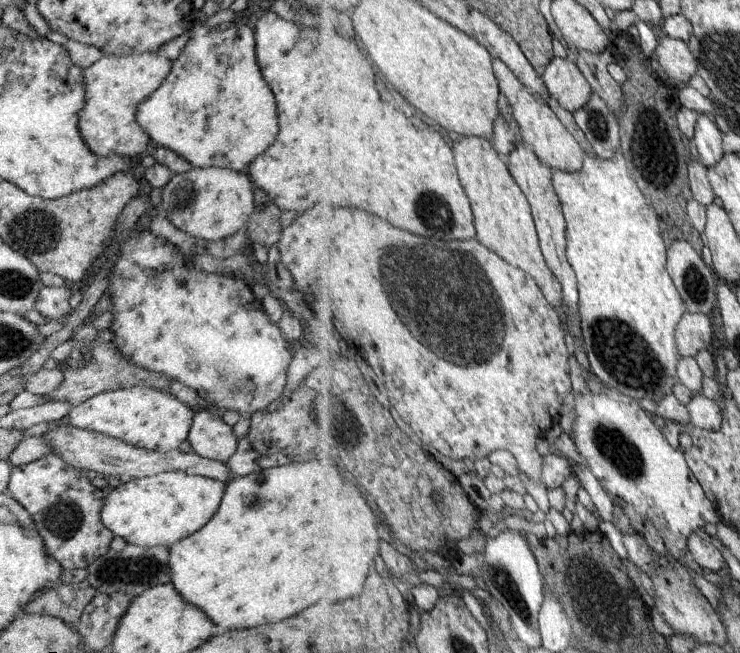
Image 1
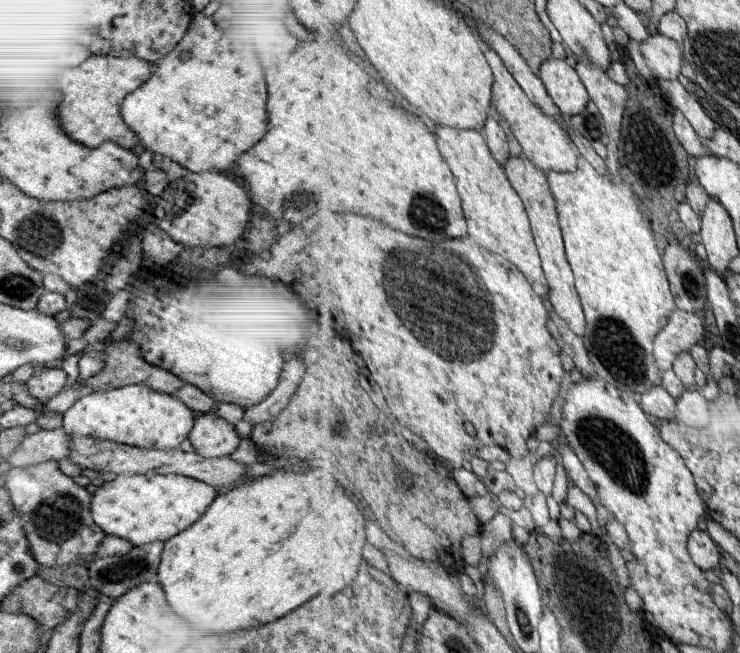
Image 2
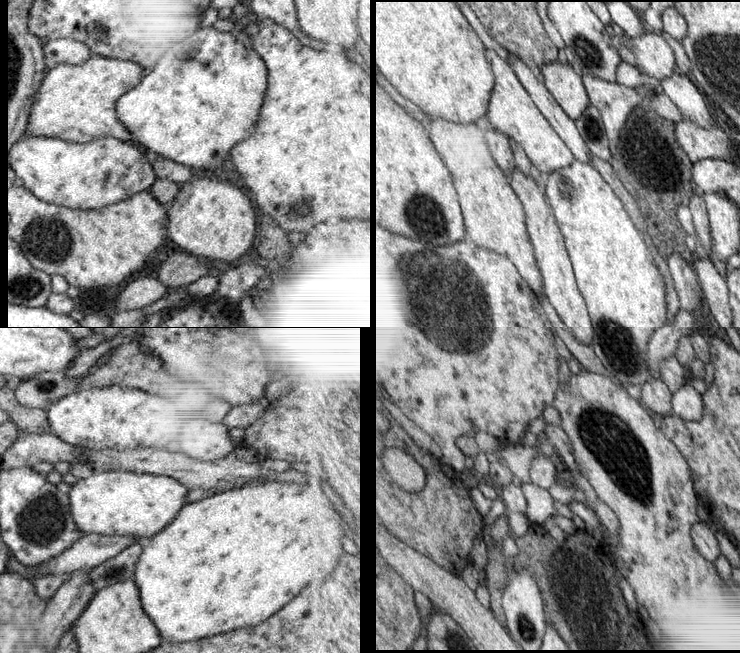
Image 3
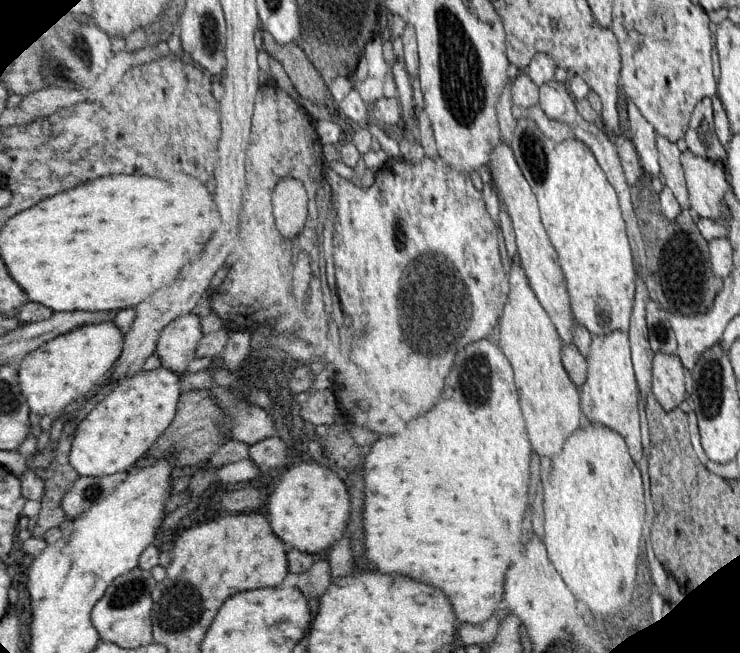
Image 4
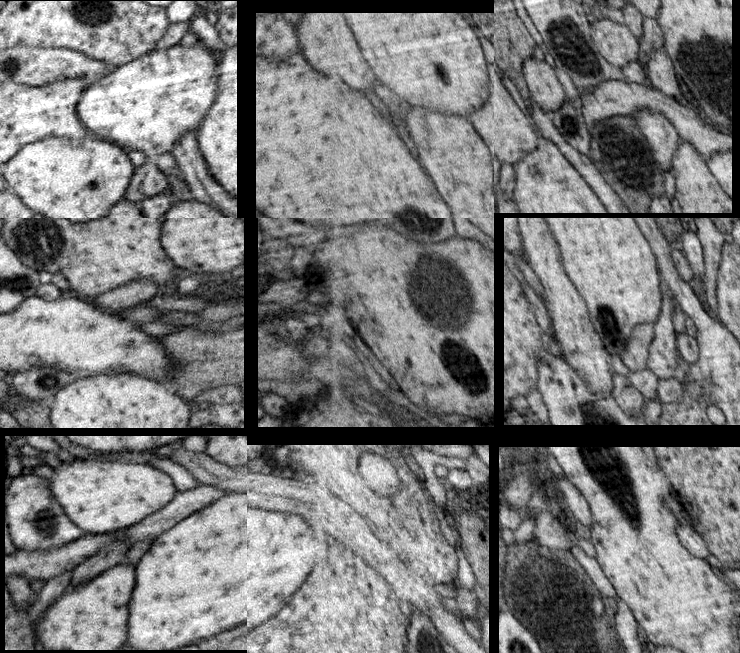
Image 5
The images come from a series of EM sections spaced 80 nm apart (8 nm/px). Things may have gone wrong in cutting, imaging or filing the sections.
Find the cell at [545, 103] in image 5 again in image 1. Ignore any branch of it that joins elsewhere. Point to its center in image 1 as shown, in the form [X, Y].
[567, 83]

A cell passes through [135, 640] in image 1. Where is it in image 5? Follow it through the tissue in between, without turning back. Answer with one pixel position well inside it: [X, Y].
[91, 621]

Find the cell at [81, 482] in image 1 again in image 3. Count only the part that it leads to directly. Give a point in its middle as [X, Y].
[34, 519]

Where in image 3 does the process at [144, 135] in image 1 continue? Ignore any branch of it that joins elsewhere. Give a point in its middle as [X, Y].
[74, 104]

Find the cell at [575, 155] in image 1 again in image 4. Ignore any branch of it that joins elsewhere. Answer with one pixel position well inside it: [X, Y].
[611, 395]

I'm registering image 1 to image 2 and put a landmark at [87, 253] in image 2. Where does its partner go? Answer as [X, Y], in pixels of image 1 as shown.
[87, 253]

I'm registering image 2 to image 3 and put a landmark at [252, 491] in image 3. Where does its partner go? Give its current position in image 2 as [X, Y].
[263, 490]

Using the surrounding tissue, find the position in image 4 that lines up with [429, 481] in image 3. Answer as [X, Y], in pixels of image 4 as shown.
[303, 174]

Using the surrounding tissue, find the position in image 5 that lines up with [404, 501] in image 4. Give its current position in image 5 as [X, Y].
[289, 185]

